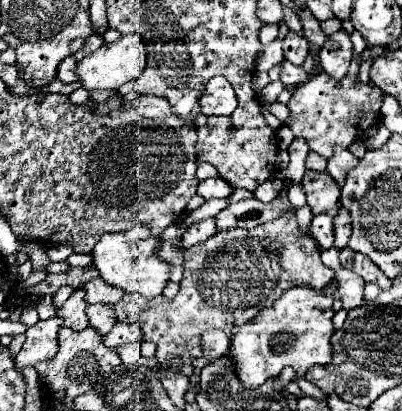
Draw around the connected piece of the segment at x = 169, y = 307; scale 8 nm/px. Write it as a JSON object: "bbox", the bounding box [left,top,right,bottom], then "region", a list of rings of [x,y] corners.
{"bbox":[134,212,334,376],"region":[[[286,212],[278,220],[262,224],[256,230],[232,228],[228,232],[218,232],[204,244],[198,244],[196,248],[190,248],[188,252],[184,252],[184,278],[180,282],[180,292],[172,300],[168,298],[152,298],[151,300],[142,298],[142,302],[136,300],[134,308],[140,312],[138,322],[144,330],[144,340],[150,340],[158,346],[156,360],[162,366],[170,368],[172,364],[170,360],[180,358],[180,372],[184,376],[192,376],[194,366],[190,366],[188,360],[202,356],[200,334],[204,330],[220,328],[230,336],[232,326],[242,326],[248,320],[252,320],[252,316],[256,316],[260,308],[272,306],[282,296],[284,290],[292,286],[312,286],[320,290],[332,280],[334,280],[334,270],[322,264],[320,248],[314,236],[310,232],[300,230],[294,212]]]}

